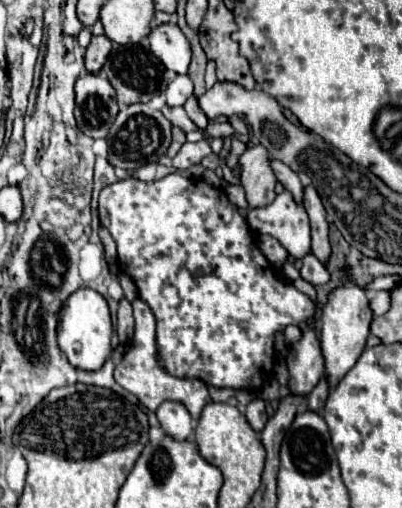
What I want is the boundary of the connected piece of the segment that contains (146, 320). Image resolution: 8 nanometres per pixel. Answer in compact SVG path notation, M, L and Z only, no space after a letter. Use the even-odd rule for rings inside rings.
M135 300L133 302L133 314L135 314L135 336L133 342L129 346L129 350L125 352L123 360L117 364L115 368L115 380L129 390L131 394L135 394L139 398L139 402L143 406L147 406L149 410L157 410L157 406L163 400L179 400L187 406L187 410L191 412L191 416L197 420L201 416L201 410L211 402L207 386L203 380L199 378L177 378L171 376L157 358L157 344L155 344L155 316L149 310L149 306L143 300Z

